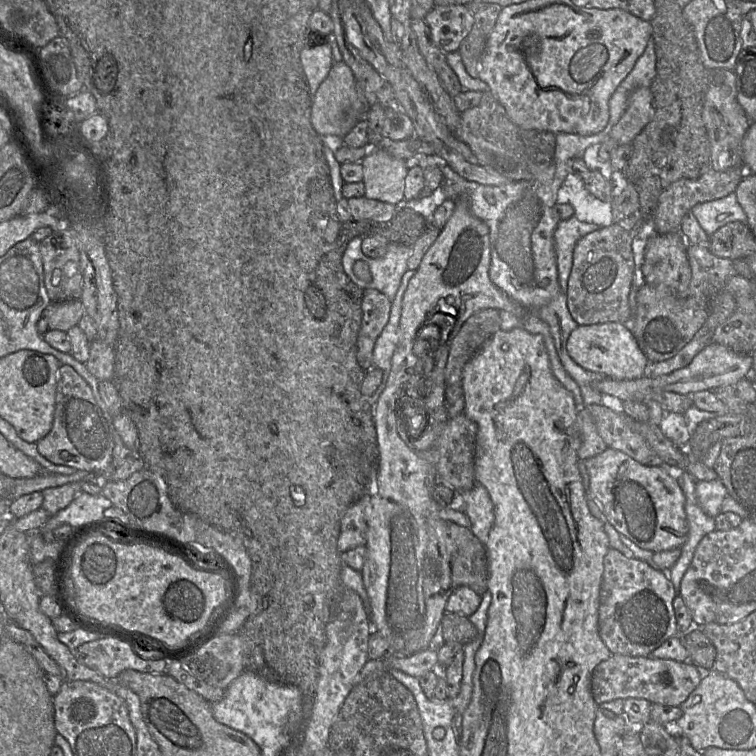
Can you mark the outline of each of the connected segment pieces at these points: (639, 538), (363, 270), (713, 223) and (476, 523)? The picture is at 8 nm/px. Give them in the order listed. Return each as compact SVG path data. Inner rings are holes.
M607 448L585 462L590 491L606 521L643 550L653 553L681 548L688 538L685 495L665 465L644 466L625 453Z
M354 237L347 244L342 256L343 269L351 281L359 288L376 289L392 301L395 298L404 273L408 270L407 261L412 253L412 245L416 240L410 244L410 247L399 244L388 244L387 251L384 256L379 258L370 258L365 256L361 251L362 239L363 237Z
M735 192L720 199L697 204L691 211L709 237L730 222L747 223L747 216L738 203Z
M477 484L462 494L464 513L470 520L470 530L485 545L494 524L494 506L487 490Z

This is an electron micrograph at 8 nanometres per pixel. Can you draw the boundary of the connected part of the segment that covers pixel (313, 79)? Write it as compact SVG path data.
M315 42L315 48L304 48L301 52L301 65L311 95L314 95L326 79L335 63L329 43Z

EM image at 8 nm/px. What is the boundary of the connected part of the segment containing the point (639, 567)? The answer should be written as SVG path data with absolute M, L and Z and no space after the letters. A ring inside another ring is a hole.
M610 549L604 558L599 605L599 633L610 652L632 657L648 657L668 639L680 635L673 607L677 595L667 571L660 571L637 559L628 559L619 551Z

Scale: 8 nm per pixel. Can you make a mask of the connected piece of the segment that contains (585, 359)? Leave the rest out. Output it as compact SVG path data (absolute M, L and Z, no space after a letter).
M620 322L578 325L566 343L569 356L585 370L615 380L635 380L647 374L650 361L640 349L633 333Z

